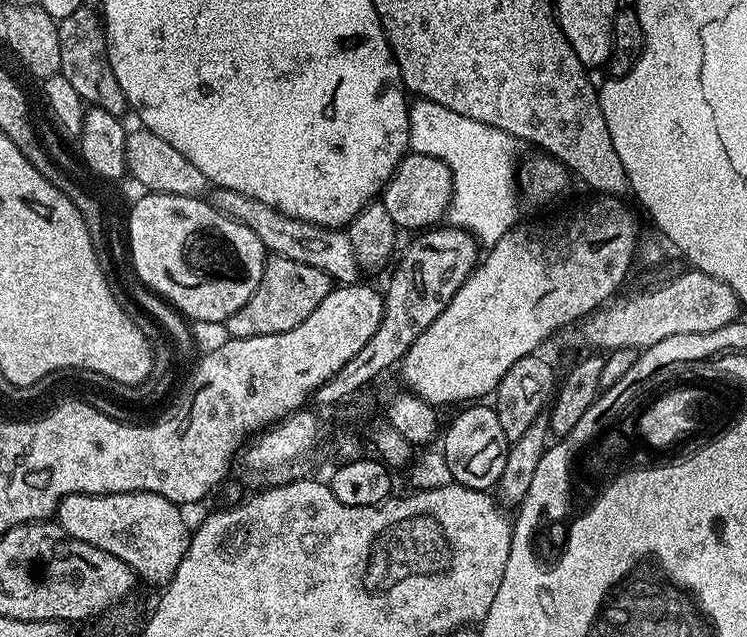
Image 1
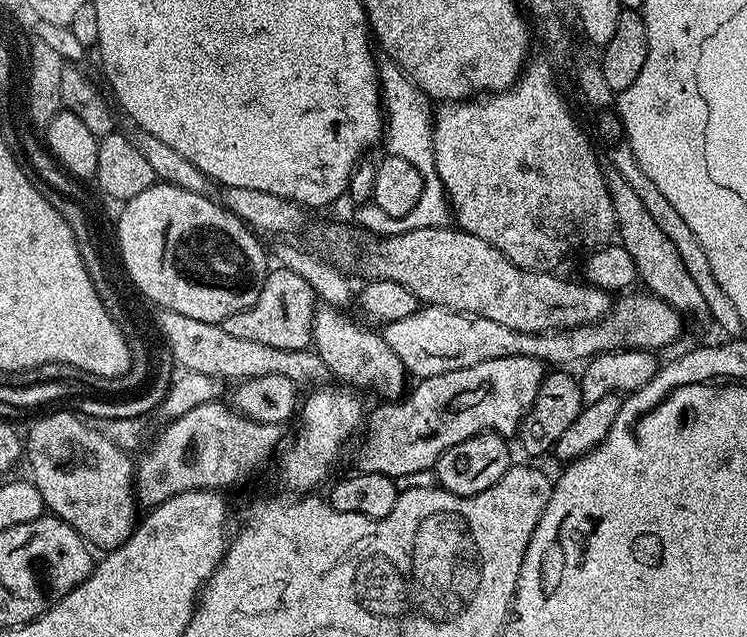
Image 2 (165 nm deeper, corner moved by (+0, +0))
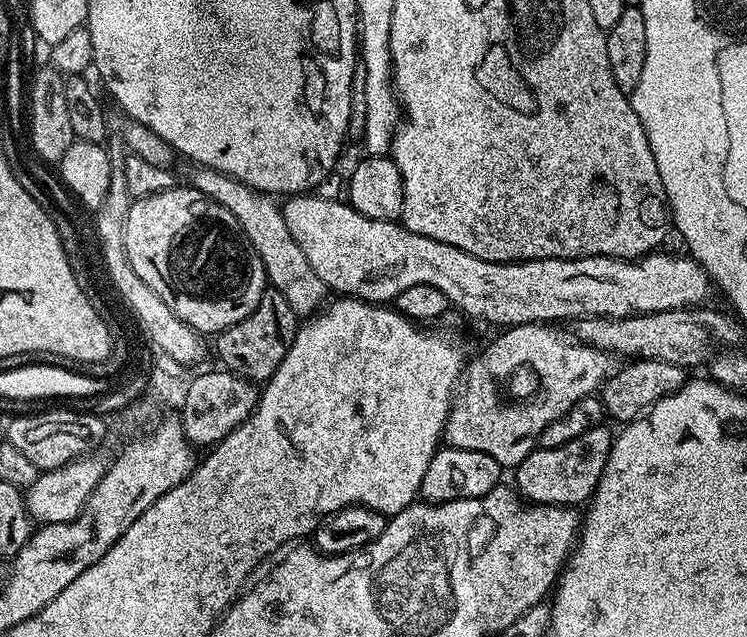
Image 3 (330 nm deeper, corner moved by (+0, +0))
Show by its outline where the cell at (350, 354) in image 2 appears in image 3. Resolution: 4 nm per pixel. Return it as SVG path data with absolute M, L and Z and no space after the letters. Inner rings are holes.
M221 175L216 184L214 199L221 204L240 224L245 236L248 237L252 249L264 267L267 283L276 288L286 302L295 310L297 317L307 318L325 303L326 289L322 278L314 274L310 262L306 262L306 254L294 242L294 234L290 234L290 226L286 226L284 209L279 203L275 204L271 195L255 191L241 180L233 180L230 176Z

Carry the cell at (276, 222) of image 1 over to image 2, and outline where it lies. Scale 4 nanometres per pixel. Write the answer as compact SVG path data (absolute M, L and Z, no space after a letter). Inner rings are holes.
M340 224L330 225L324 232L327 259L336 266L352 264L351 271L364 276L365 281L398 282L398 286L406 286L406 290L410 290L410 294L414 294L424 306L437 304L440 308L447 308L449 312L465 312L471 316L490 318L490 322L510 326L510 330L519 332L564 332L567 328L597 324L612 310L613 297L602 289L587 282L571 284L556 276L560 274L553 274L551 271L538 272L530 268L519 268L517 264L510 262L510 258L506 258L506 254L490 246L490 242L482 242L482 238L455 226L410 230L383 238L360 228L351 232Z

